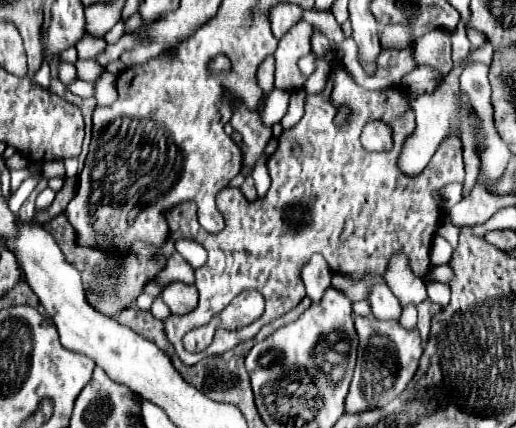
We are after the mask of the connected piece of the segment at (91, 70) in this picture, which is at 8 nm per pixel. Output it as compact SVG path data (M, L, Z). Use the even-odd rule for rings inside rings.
M88 59L88 61L76 61L74 63L76 67L76 75L82 79L82 81L94 81L104 69L94 61L94 59Z

